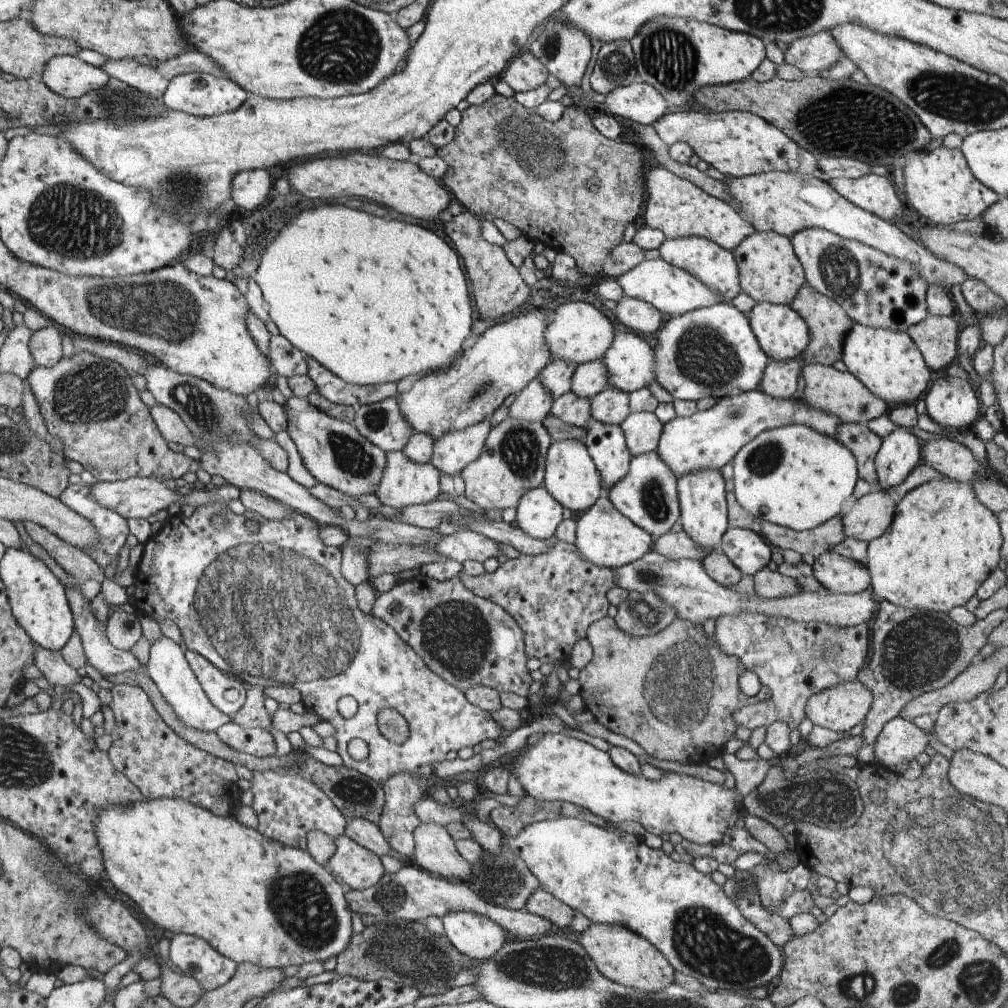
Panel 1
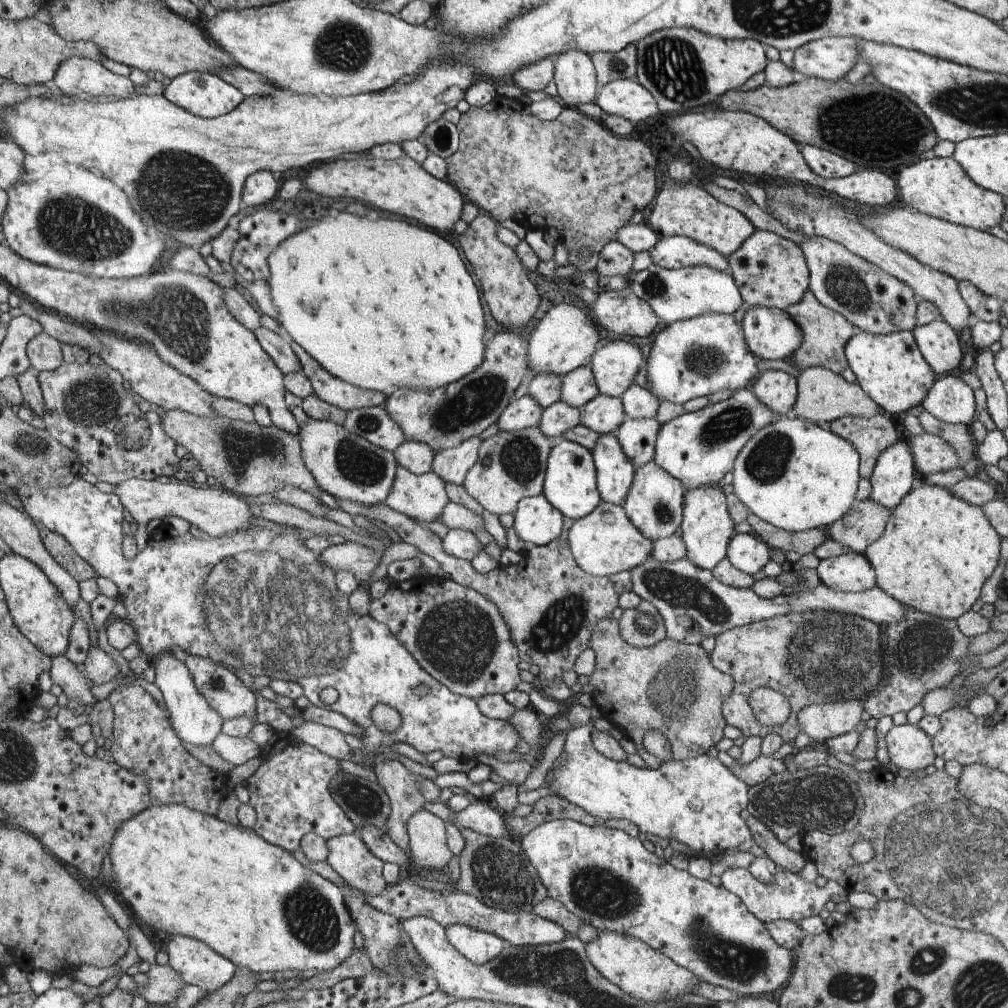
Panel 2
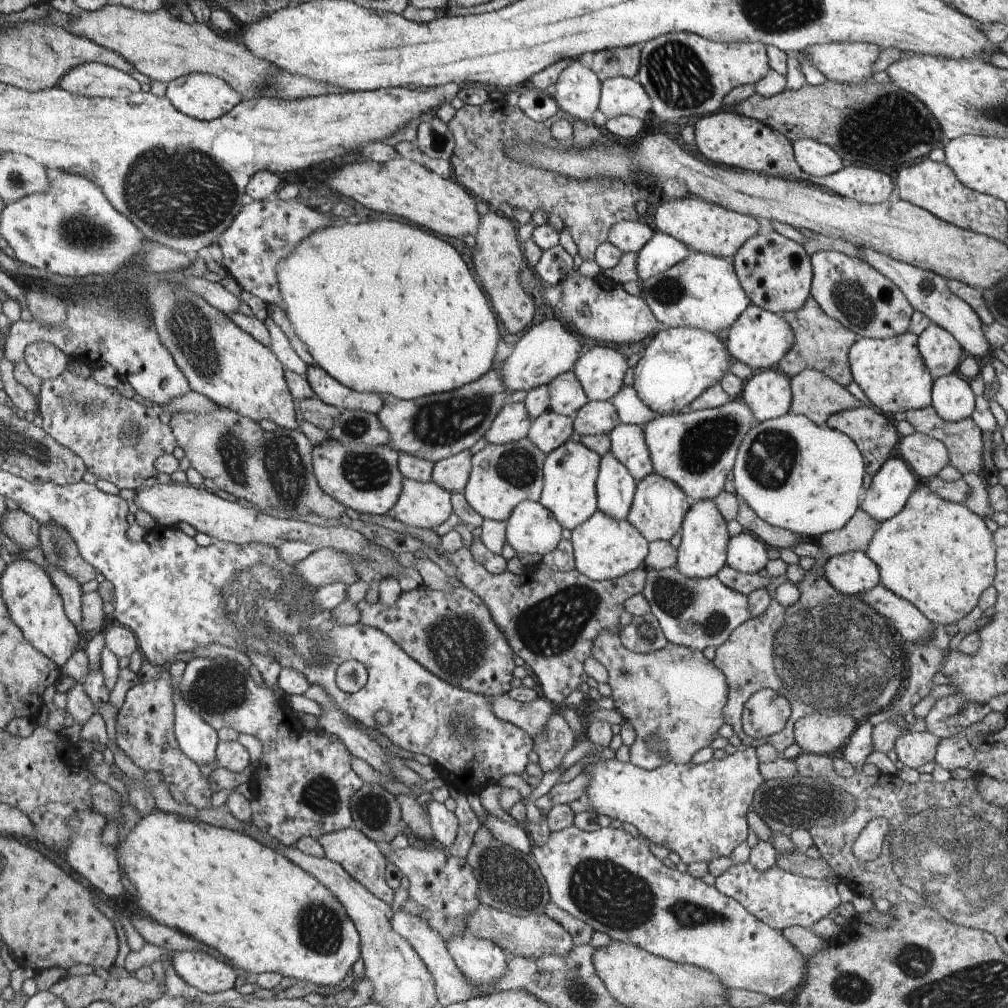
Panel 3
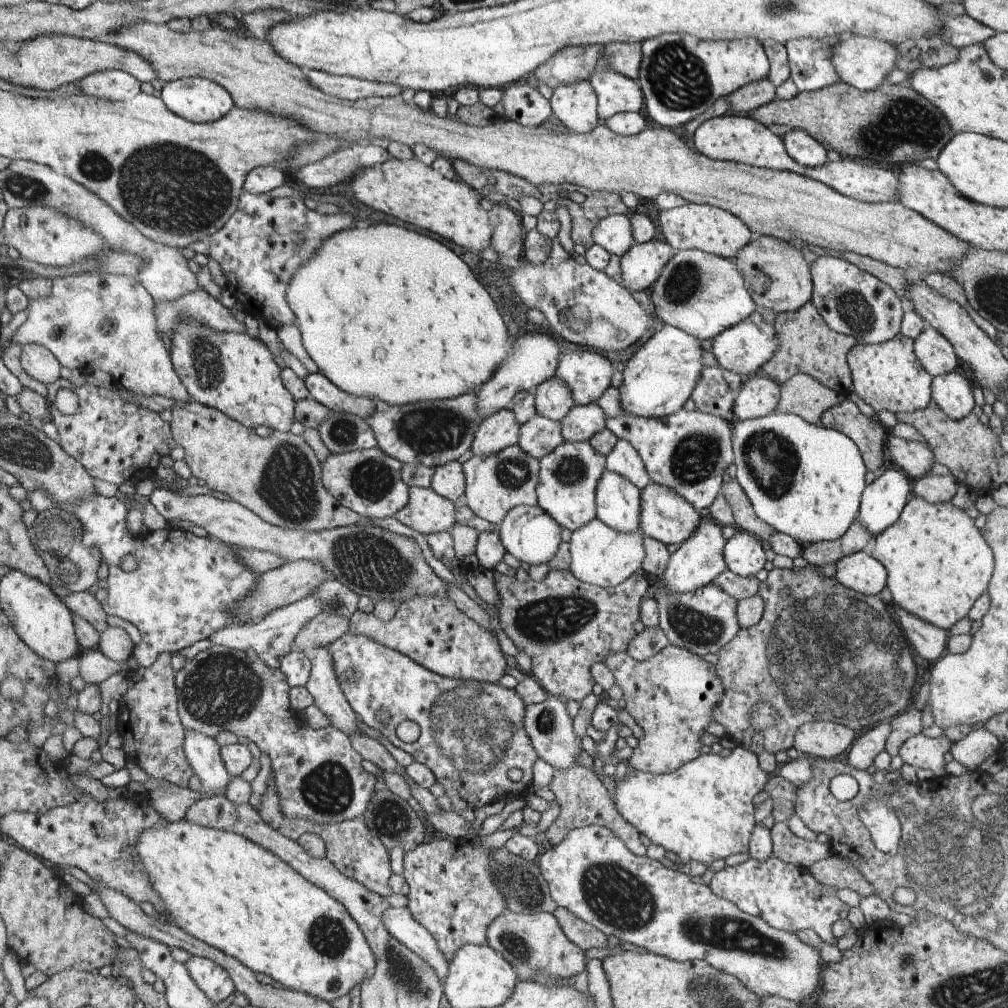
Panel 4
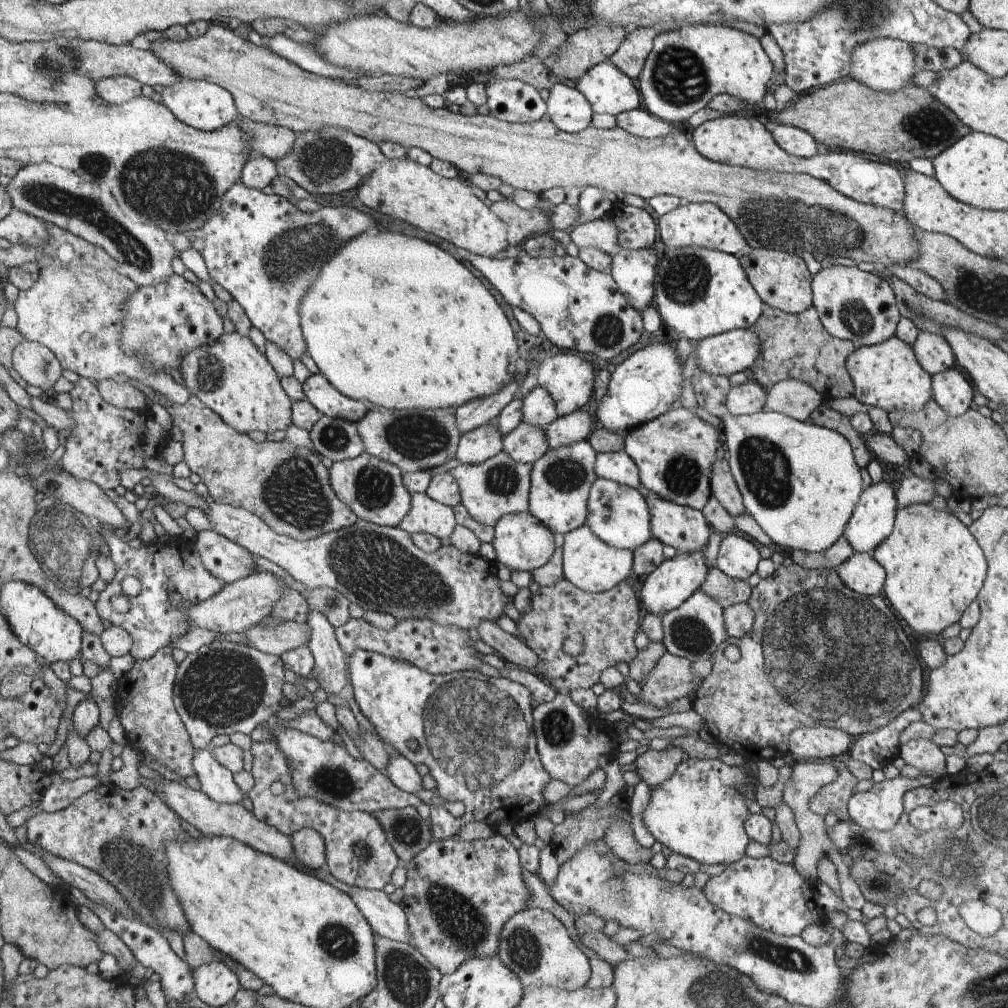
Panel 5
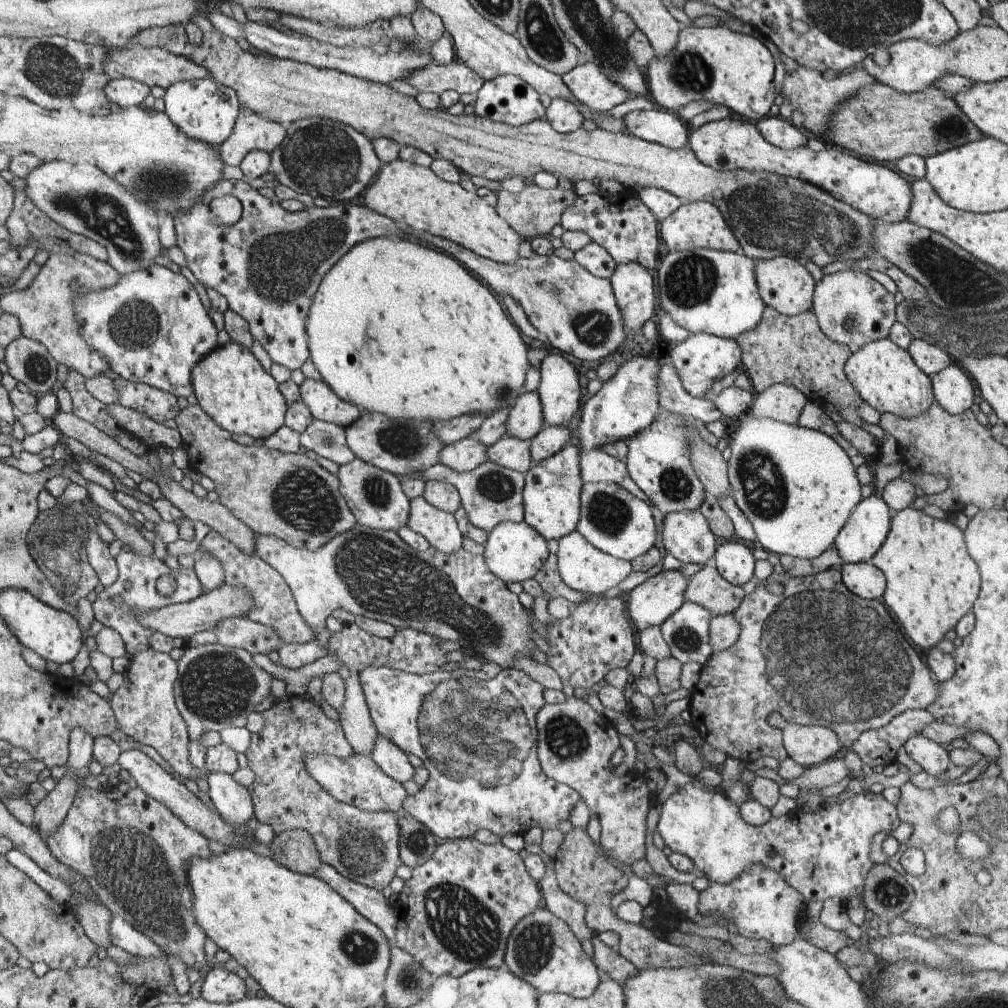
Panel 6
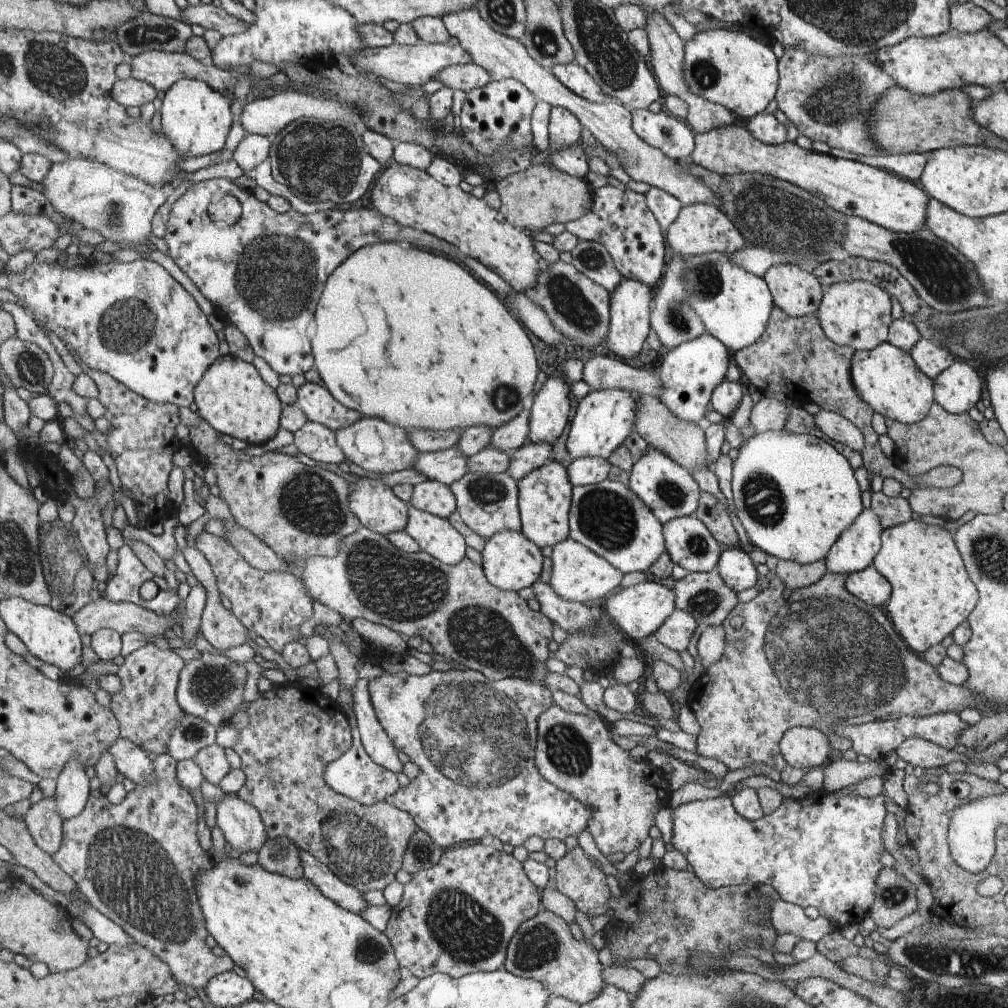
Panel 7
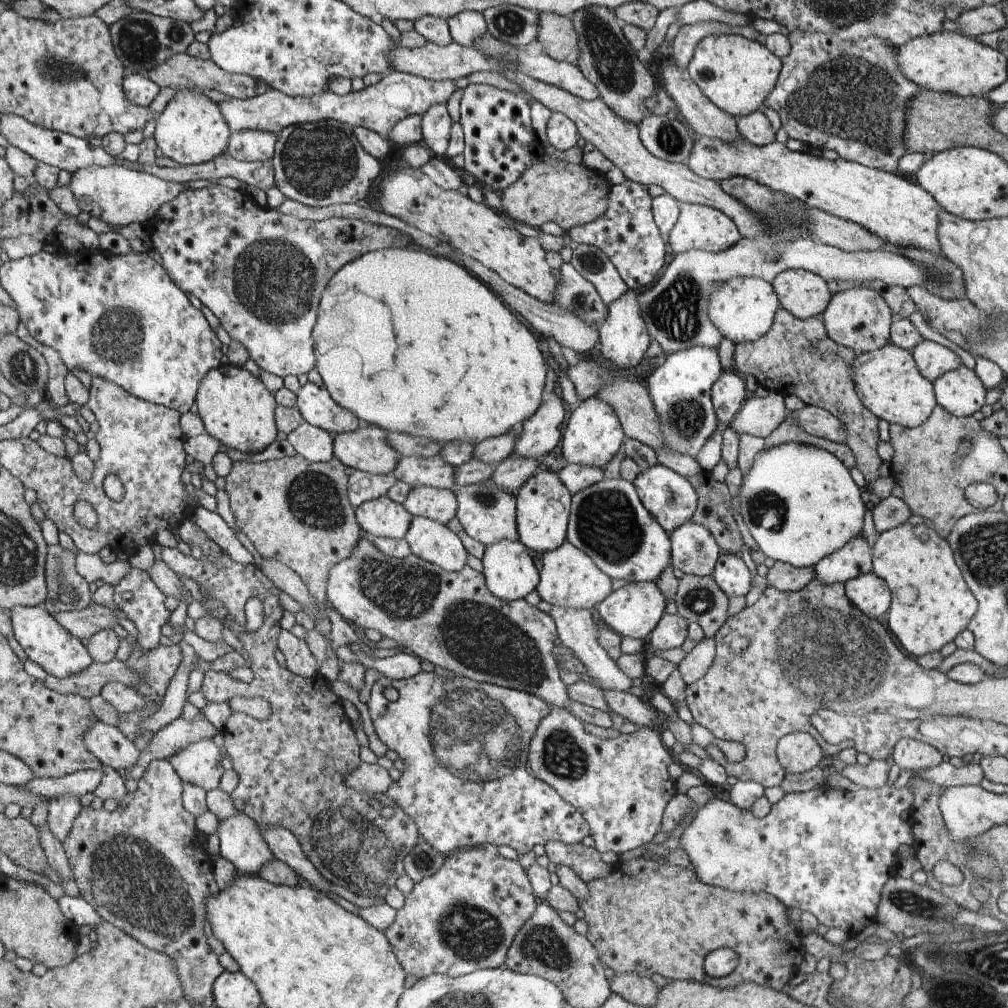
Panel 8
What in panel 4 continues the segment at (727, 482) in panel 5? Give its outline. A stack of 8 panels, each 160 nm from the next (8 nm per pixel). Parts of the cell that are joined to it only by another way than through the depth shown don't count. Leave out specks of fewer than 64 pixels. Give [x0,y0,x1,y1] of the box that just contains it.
[721,479,776,540]

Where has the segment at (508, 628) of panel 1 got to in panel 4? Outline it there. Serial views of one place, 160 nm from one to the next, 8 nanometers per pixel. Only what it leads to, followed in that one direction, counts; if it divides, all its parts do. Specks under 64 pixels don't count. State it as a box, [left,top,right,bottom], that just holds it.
[348,595,507,685]

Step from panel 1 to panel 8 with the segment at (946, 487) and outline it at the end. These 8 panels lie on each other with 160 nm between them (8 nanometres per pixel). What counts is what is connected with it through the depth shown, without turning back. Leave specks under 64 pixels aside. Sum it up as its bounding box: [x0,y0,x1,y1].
[873,522,978,656]

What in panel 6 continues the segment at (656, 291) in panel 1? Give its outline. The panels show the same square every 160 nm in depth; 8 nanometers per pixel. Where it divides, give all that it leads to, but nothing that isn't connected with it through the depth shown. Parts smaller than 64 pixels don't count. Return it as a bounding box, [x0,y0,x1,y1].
[656,247,766,339]

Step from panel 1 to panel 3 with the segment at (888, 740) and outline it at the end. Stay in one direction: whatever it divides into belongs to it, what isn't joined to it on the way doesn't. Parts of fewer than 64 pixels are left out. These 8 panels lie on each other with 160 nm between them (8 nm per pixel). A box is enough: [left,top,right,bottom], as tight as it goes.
[893,731,941,769]

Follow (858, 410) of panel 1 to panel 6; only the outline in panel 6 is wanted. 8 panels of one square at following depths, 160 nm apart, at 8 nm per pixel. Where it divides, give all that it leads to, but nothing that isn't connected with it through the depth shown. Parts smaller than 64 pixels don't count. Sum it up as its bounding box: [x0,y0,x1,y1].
[750,383,808,424]

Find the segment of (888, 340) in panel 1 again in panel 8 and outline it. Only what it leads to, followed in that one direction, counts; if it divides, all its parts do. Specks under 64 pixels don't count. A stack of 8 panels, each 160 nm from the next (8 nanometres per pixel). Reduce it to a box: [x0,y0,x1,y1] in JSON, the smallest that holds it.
[851,342,937,427]

